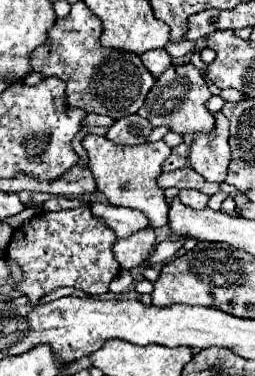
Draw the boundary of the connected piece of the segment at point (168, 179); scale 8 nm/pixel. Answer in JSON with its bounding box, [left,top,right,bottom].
[158,168,220,194]

